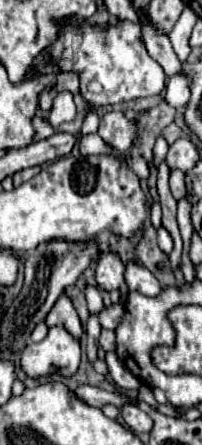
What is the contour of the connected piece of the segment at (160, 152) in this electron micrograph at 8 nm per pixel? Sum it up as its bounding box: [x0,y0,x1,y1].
[153,135,169,165]

